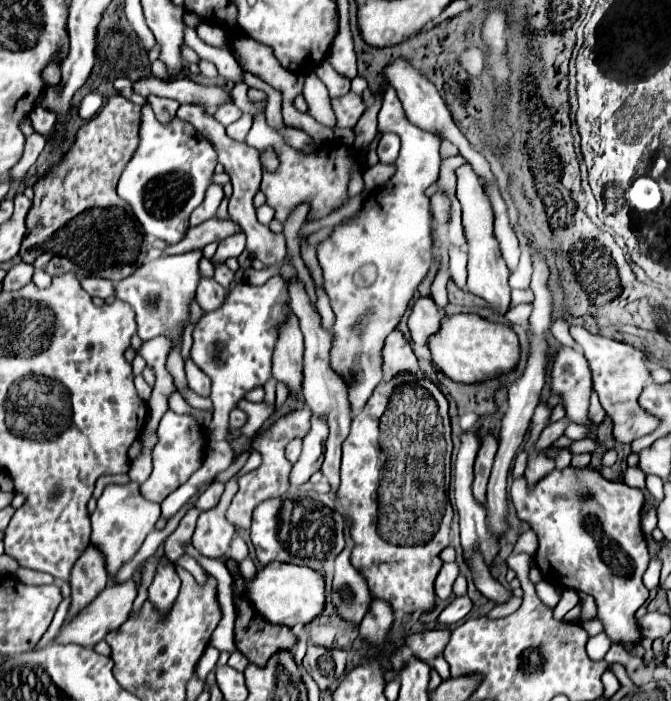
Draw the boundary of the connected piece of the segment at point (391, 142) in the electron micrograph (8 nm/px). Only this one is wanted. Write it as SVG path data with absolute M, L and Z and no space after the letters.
M384 133L378 145L380 161L394 163L398 159L398 151L400 151L400 137L396 137L396 133Z

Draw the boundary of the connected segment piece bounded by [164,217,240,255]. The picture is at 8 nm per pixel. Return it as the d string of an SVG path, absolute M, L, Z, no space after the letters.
M212 217L196 227L190 227L186 237L176 243L176 245L170 245L164 255L176 255L176 253L186 253L190 249L202 249L206 247L208 243L212 241L222 241L226 239L230 233L240 233L240 225L232 223L230 219L218 219L218 217Z

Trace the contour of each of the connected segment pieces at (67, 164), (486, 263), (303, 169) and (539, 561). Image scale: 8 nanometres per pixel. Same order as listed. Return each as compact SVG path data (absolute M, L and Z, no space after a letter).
M114 95L106 99L100 113L96 113L86 125L78 129L74 143L60 159L60 165L42 175L34 185L32 209L26 217L28 231L20 249L20 257L24 263L30 263L34 269L42 269L52 277L72 271L82 277L102 277L112 281L122 281L144 263L146 249L140 223L136 221L130 205L124 199L118 199L116 193L120 173L124 171L140 141L138 125L140 105L134 105L122 95Z
M464 165L456 171L458 175L458 201L462 205L462 223L468 239L468 289L482 297L494 313L504 315L510 309L510 285L508 285L508 267L500 255L500 245L494 235L494 213L490 199L486 197L478 175L472 167Z
M265 110L258 113L254 118L250 133L246 137L246 143L256 147L258 151L264 151L266 147L274 147L278 157L280 157L278 171L276 173L264 173L264 179L260 185L262 193L266 195L266 203L276 209L278 221L286 221L290 211L302 201L310 203L308 219L320 219L320 217L328 215L330 211L338 209L340 205L344 205L344 201L348 199L346 187L348 187L348 173L350 173L352 163L354 163L352 157L356 157L354 149L350 149L346 145L332 143L332 149L328 145L324 145L316 153L304 155L304 153L288 147L286 141L282 139L282 135L276 133L272 127L268 127Z
M569 465L562 471L555 468L534 487L528 485L526 477L514 479L510 497L520 520L526 521L540 539L538 555L534 557L534 561L536 567L542 571L542 577L556 581L556 585L562 589L568 587L590 593L596 599L598 619L602 621L604 633L610 637L610 641L640 645L642 631L636 619L636 611L648 599L648 589L642 583L642 575L650 561L640 527L640 511L644 503L642 491L628 487L626 483L608 481L602 477L600 471L592 467L579 470Z

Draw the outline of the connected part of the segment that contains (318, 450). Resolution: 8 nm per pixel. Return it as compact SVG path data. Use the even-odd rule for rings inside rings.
M314 417L310 419L310 431L304 437L302 443L302 453L298 461L292 465L290 471L290 487L296 489L298 485L306 483L312 473L316 473L324 461L324 445L328 437L328 423L324 417Z

